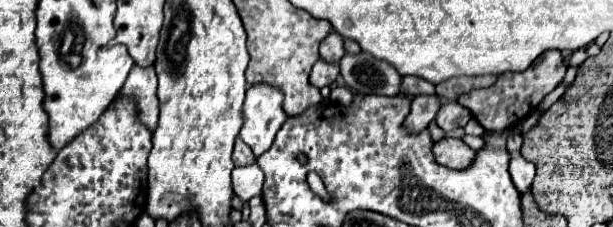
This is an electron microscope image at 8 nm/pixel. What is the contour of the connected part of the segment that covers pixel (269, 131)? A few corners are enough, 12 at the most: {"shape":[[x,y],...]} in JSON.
{"shape":[[255,83],[243,103],[239,137],[255,157],[287,121],[283,93]]}

